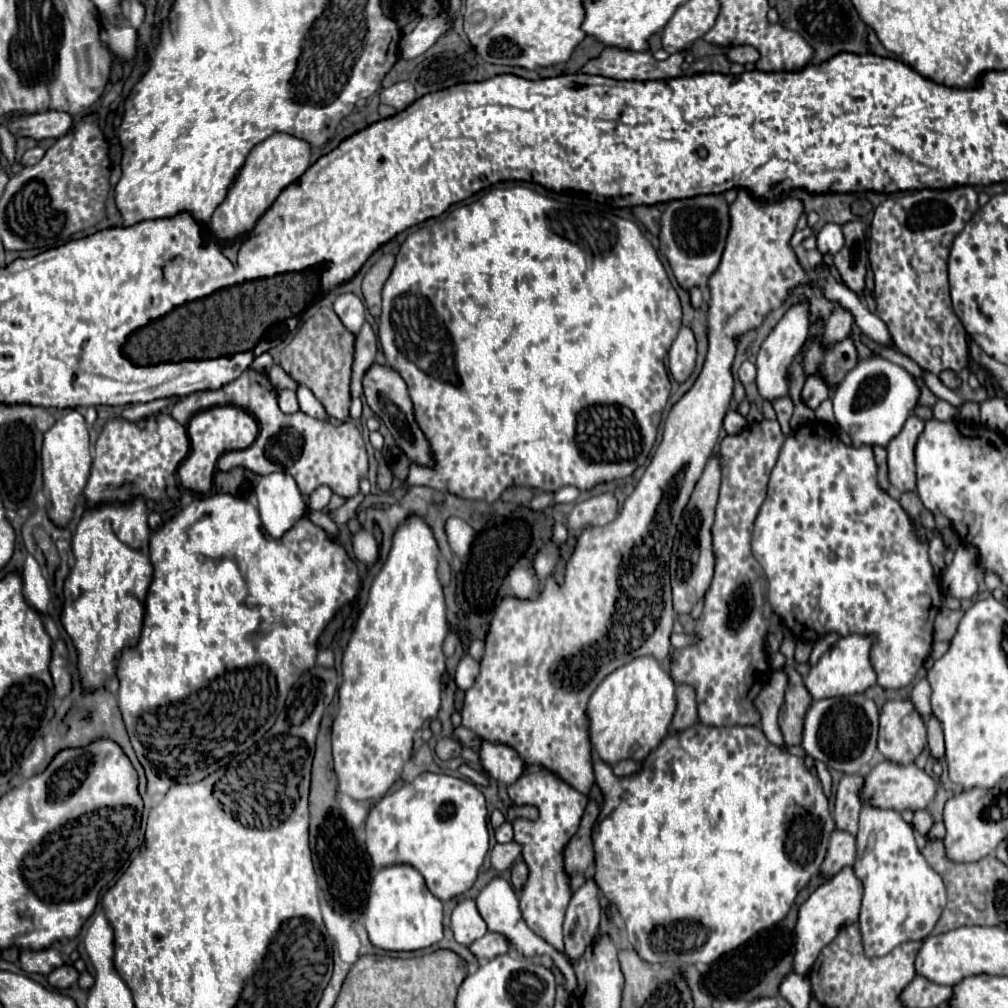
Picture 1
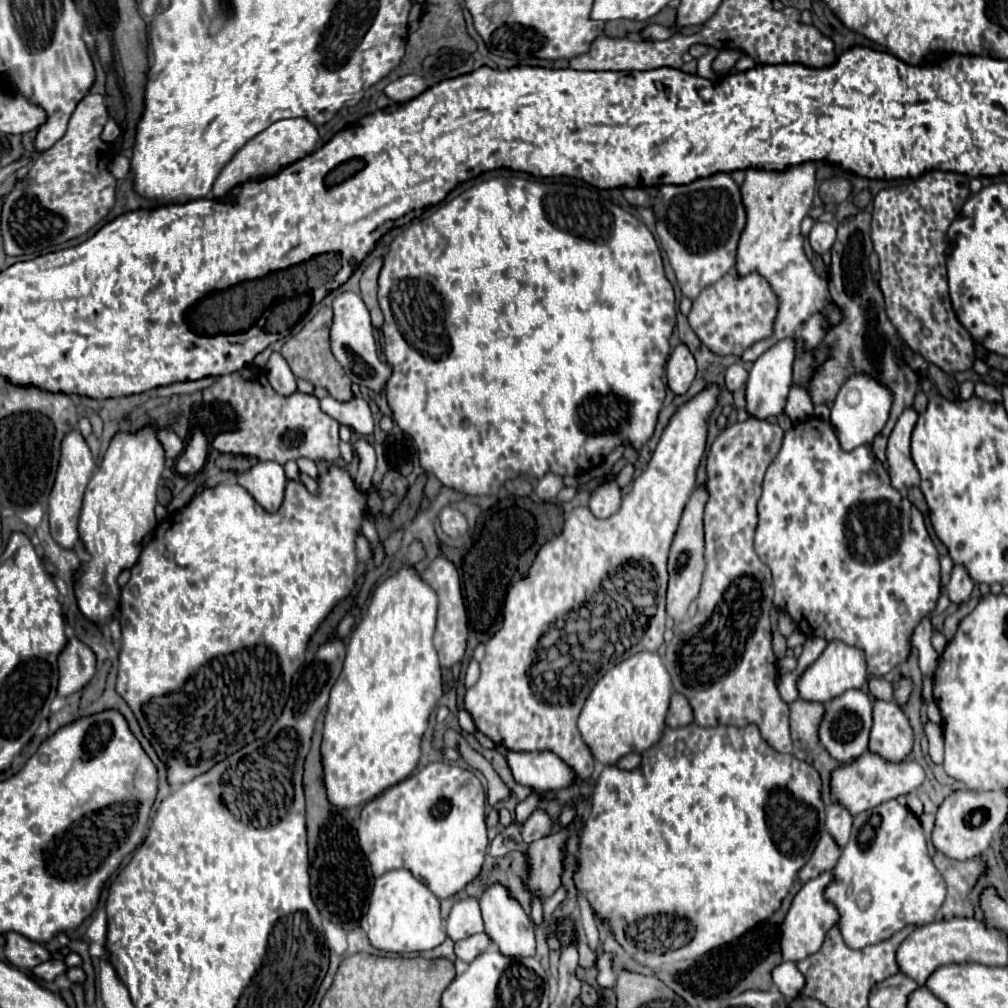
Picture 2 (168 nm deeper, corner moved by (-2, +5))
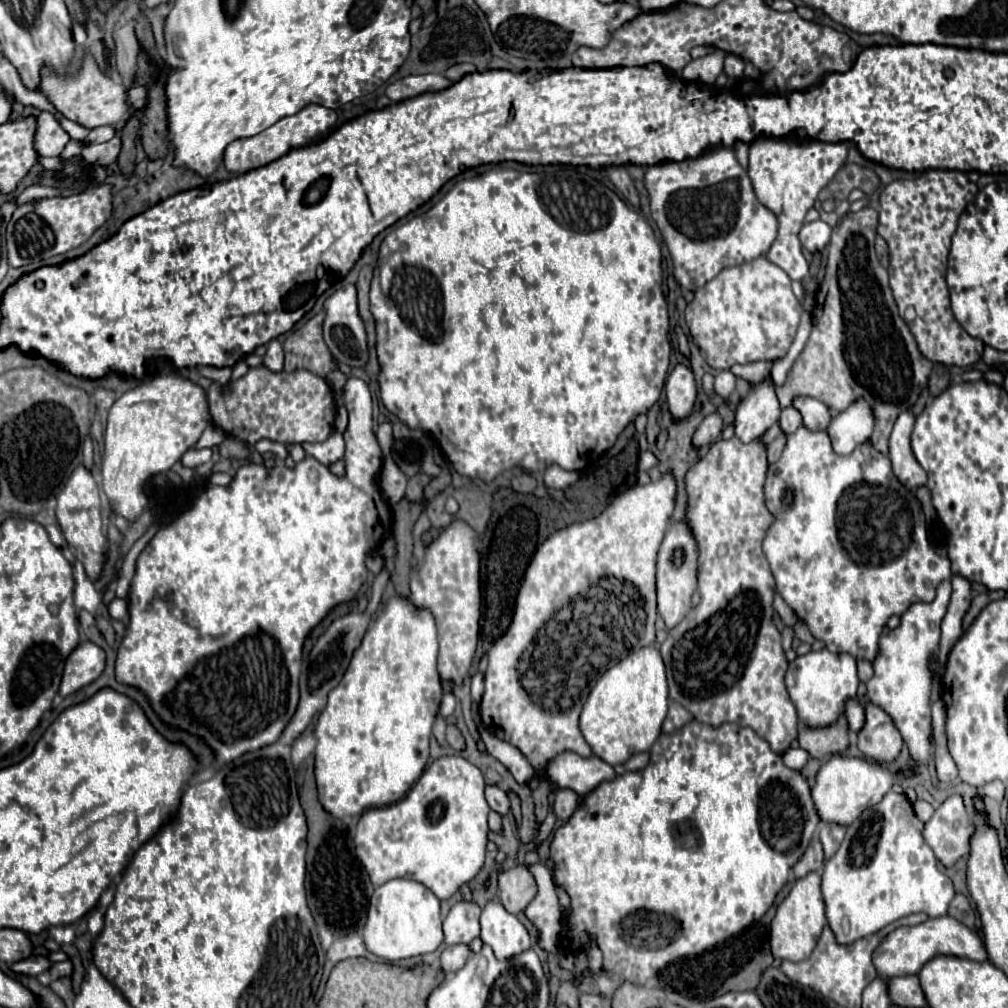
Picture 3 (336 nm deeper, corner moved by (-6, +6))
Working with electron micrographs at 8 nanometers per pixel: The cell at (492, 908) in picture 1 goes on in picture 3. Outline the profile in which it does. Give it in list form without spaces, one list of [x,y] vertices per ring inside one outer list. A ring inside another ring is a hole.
[[[493,899],[481,913],[481,939],[495,951],[497,959],[511,959],[531,947],[531,935],[517,915],[507,913],[501,901]]]

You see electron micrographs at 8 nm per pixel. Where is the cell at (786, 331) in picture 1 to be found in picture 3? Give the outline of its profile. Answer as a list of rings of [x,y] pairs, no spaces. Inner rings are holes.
[[[765,377],[763,381],[751,385],[751,391],[747,397],[739,403],[737,415],[735,415],[735,435],[749,443],[757,437],[761,437],[773,423],[777,423],[781,413],[775,383],[771,377]]]

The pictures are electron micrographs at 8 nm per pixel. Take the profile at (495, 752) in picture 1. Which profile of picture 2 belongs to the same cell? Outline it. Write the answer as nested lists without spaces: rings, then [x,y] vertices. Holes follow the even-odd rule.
[[[507,752],[515,780],[537,792],[569,788],[577,782],[575,770],[553,752]]]

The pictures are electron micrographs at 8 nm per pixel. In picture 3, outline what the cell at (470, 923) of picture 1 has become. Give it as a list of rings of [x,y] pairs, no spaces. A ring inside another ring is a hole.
[[[455,903],[443,921],[443,933],[447,945],[457,943],[471,943],[475,937],[479,937],[479,915],[481,907],[477,903]]]

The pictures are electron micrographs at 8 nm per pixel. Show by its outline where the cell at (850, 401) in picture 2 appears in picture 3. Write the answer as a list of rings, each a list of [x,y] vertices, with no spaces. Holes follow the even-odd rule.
[[[853,401],[845,411],[831,419],[831,427],[827,429],[833,449],[839,455],[851,453],[857,445],[869,441],[875,427],[873,409],[867,401]]]

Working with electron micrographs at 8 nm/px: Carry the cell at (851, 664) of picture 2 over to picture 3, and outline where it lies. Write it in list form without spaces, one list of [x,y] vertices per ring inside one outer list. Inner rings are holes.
[[[829,649],[809,651],[807,655],[801,655],[793,663],[789,663],[785,685],[793,705],[797,707],[801,725],[827,727],[835,723],[837,715],[843,711],[845,699],[857,693],[857,661],[849,653],[831,653]]]

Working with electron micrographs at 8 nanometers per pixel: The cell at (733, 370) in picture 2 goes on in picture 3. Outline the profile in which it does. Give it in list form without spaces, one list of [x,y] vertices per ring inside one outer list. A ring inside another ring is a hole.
[[[721,371],[715,375],[715,393],[723,399],[727,399],[735,391],[737,377],[731,371]]]

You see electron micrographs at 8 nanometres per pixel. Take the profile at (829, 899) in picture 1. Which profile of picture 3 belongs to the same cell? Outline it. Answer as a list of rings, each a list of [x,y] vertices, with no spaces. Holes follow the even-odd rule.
[[[815,871],[803,879],[797,879],[791,893],[777,907],[777,915],[771,923],[771,941],[769,941],[773,957],[789,959],[789,961],[803,961],[815,949],[815,945],[819,941],[819,933],[827,925],[825,901],[823,901],[819,883],[821,883],[821,875]]]

